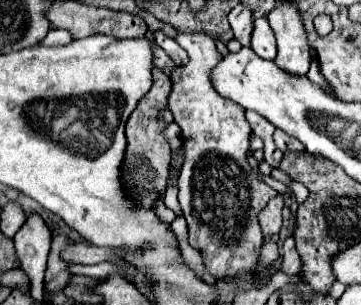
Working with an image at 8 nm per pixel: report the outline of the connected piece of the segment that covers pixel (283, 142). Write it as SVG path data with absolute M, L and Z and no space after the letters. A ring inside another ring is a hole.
M275 130L275 144L277 144L277 148L279 148L281 152L295 152L295 150L305 150L305 146L303 146L299 140L295 140L293 136L285 134L283 130Z

